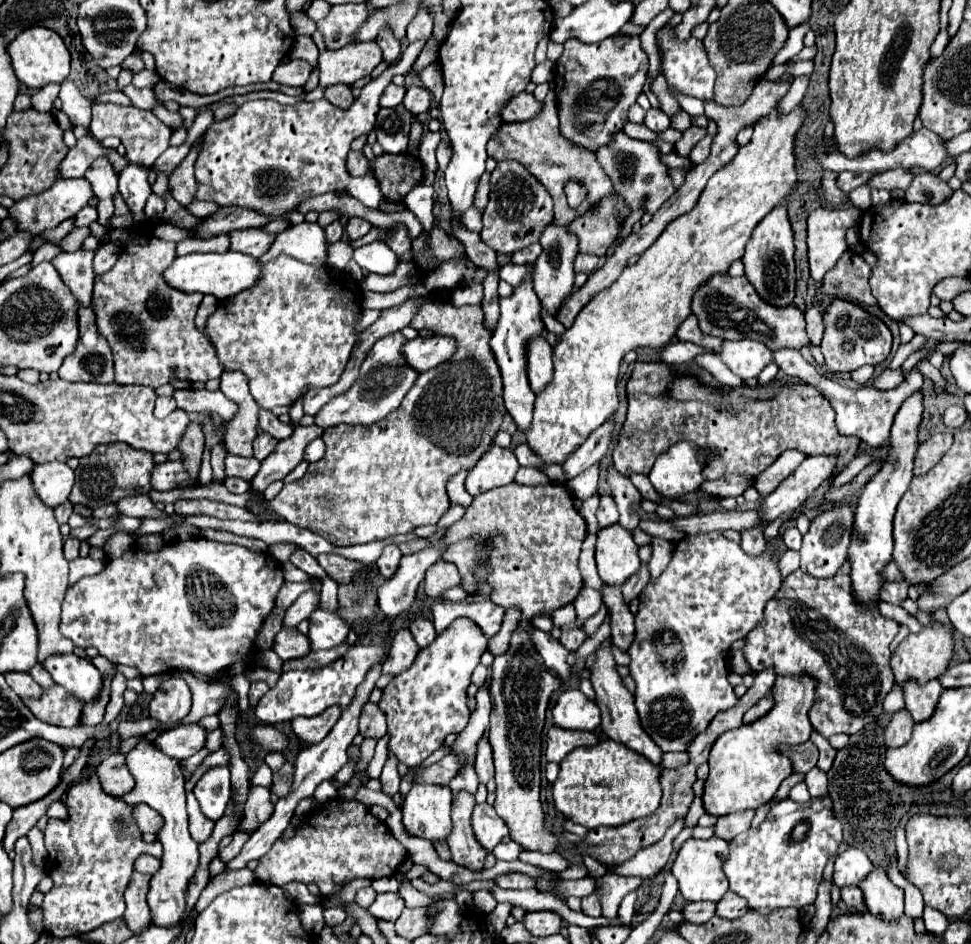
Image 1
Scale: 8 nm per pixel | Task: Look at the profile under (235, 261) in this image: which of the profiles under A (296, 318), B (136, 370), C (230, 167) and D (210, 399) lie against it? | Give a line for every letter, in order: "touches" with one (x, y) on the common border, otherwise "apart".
A: touches (247, 289)
B: touches (172, 285)
C: apart
D: apart

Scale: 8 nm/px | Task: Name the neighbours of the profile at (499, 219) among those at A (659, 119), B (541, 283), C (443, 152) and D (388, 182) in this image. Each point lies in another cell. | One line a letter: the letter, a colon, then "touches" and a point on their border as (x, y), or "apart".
A: apart
B: touches (542, 231)
C: apart
D: apart

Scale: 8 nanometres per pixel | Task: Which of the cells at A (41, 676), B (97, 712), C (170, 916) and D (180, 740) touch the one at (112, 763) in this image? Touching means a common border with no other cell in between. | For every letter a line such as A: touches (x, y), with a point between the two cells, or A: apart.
A: apart
B: apart
C: touches (132, 777)
D: apart

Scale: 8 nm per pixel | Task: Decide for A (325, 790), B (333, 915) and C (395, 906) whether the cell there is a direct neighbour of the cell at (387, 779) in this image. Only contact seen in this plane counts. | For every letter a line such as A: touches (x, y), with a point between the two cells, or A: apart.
A: apart
B: apart
C: apart

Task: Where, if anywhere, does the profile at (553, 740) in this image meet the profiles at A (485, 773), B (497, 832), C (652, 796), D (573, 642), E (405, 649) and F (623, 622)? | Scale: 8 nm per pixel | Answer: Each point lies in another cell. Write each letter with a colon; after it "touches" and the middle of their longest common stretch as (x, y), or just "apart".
A: apart
B: apart
C: touches (580, 745)
D: apart
E: apart
F: apart

